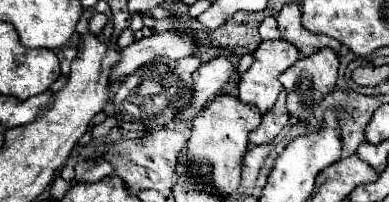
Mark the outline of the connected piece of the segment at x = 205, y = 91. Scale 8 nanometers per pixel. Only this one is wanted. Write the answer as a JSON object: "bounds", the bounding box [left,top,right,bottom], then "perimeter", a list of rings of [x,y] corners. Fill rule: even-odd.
{"bounds":[179,55,235,121],"perimeter":[[[221,55],[215,57],[207,63],[203,63],[195,73],[193,73],[193,101],[187,105],[187,109],[179,115],[181,121],[187,121],[195,115],[195,111],[203,109],[205,103],[215,97],[221,87],[227,85],[229,77],[233,75],[235,65],[229,57]]]}

